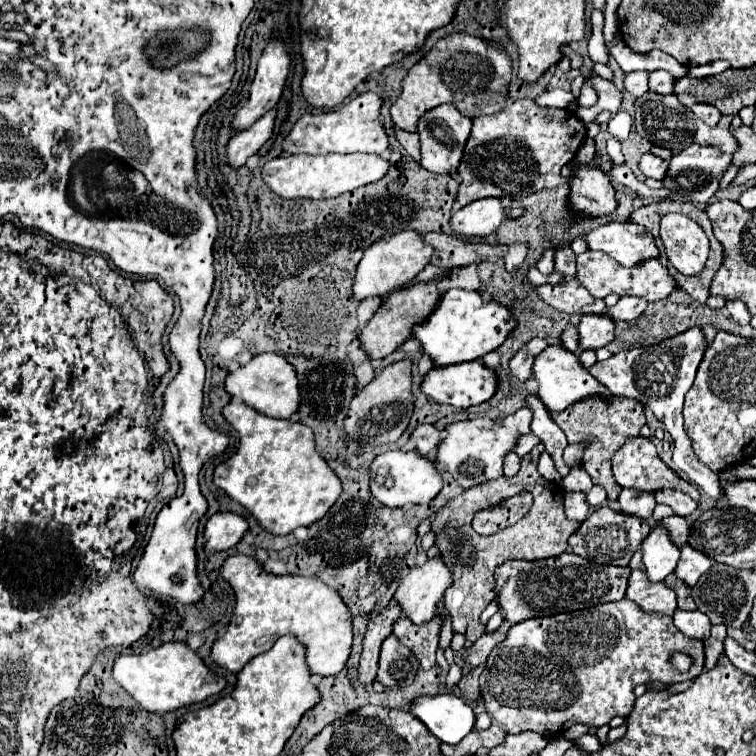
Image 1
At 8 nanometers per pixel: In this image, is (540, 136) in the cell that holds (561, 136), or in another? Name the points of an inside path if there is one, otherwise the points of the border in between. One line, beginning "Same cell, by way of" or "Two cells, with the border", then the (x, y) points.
Same cell, by way of (552, 141)

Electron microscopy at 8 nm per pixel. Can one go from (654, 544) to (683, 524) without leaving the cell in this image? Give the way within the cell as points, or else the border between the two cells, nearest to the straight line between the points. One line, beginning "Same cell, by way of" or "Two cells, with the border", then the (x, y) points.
Two cells, with the border (659, 524), (660, 526), (663, 526), (665, 527), (665, 529), (667, 529), (671, 541), (675, 545), (678, 545), (680, 548)

